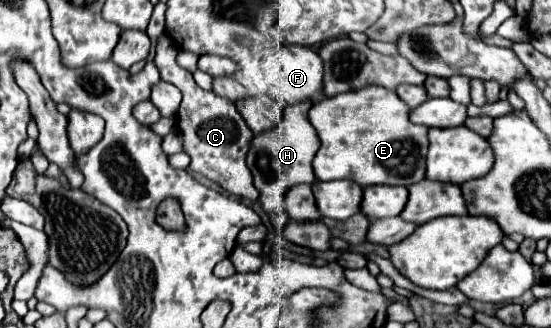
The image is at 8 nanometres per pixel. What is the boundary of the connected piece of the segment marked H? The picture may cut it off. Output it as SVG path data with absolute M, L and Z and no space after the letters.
M286 106L282 122L274 130L266 134L258 134L252 140L252 146L248 152L248 168L252 172L254 186L260 192L258 200L270 216L286 212L282 206L282 200L292 186L314 182L312 158L318 152L320 140L308 120L308 110L310 110L308 106Z

